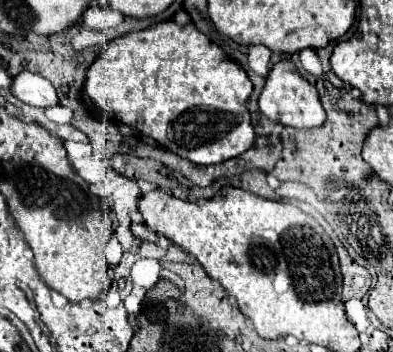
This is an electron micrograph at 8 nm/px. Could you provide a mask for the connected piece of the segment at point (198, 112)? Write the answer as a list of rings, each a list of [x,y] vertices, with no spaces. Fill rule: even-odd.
[[[160,21],[148,29],[132,31],[110,41],[88,67],[84,91],[98,107],[112,111],[128,127],[138,129],[160,147],[198,165],[214,165],[232,159],[248,151],[256,139],[246,107],[252,93],[252,83],[246,71],[230,61],[226,53],[194,25],[180,27],[174,21]]]

